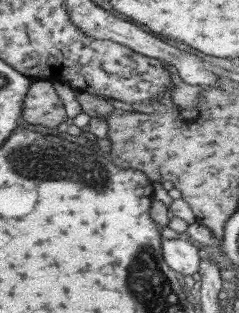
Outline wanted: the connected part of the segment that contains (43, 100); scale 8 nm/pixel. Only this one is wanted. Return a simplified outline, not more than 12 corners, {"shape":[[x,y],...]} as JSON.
{"shape":[[36,80],[22,100],[29,124],[65,122],[61,99],[49,81]]}

